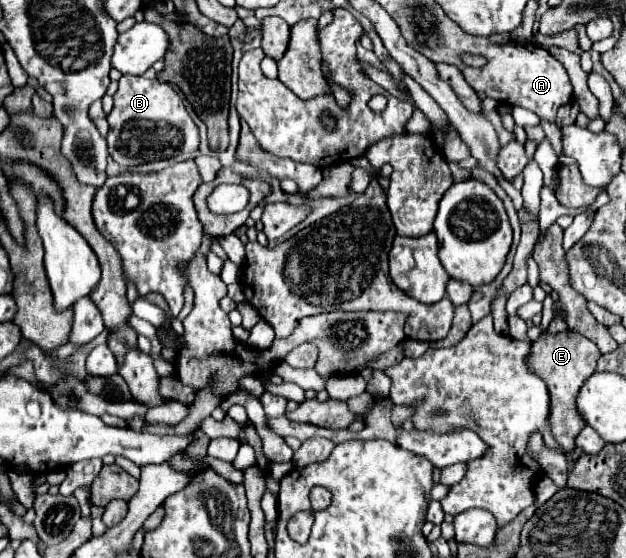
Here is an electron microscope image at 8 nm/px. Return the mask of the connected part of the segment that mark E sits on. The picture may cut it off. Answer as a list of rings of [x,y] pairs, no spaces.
[[[544,331],[538,337],[538,341],[532,343],[530,367],[534,369],[534,373],[538,373],[546,381],[546,385],[550,389],[550,399],[552,399],[550,425],[554,429],[554,439],[568,451],[566,455],[570,455],[570,451],[576,447],[574,439],[586,425],[576,407],[576,397],[578,397],[578,391],[584,385],[584,381],[596,371],[598,357],[600,357],[598,347],[590,339],[586,339],[574,331],[562,331],[562,333],[554,333],[554,335]]]

